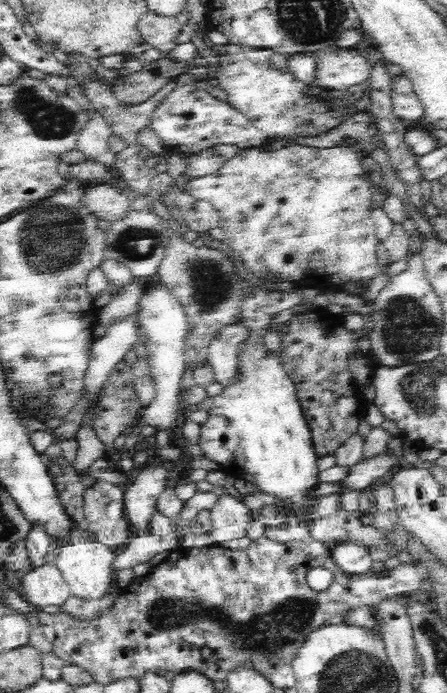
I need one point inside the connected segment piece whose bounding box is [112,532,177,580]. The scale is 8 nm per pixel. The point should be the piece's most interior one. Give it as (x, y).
(140, 549)

